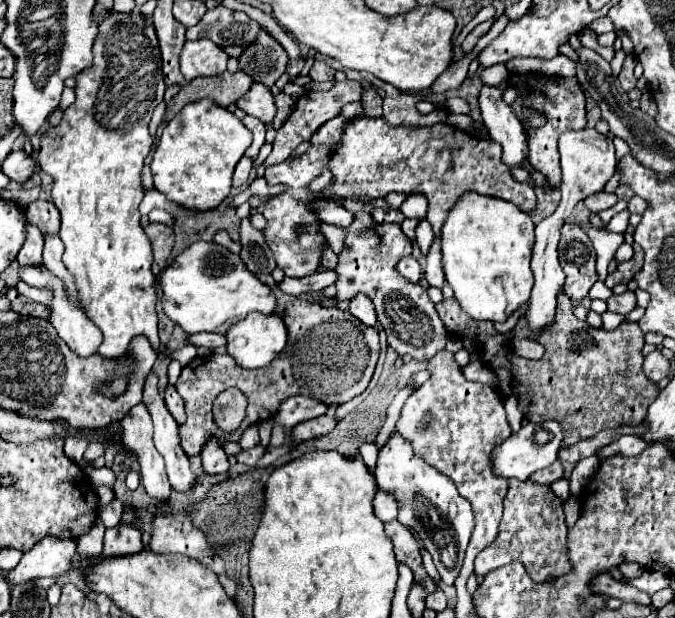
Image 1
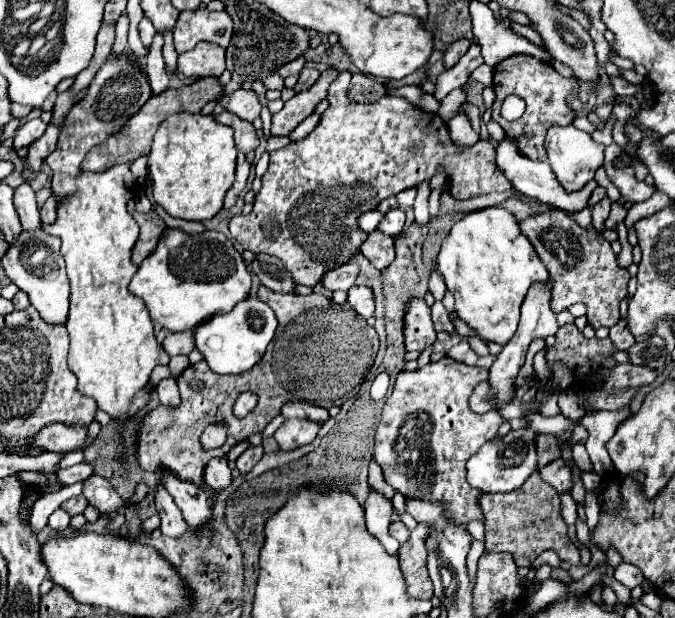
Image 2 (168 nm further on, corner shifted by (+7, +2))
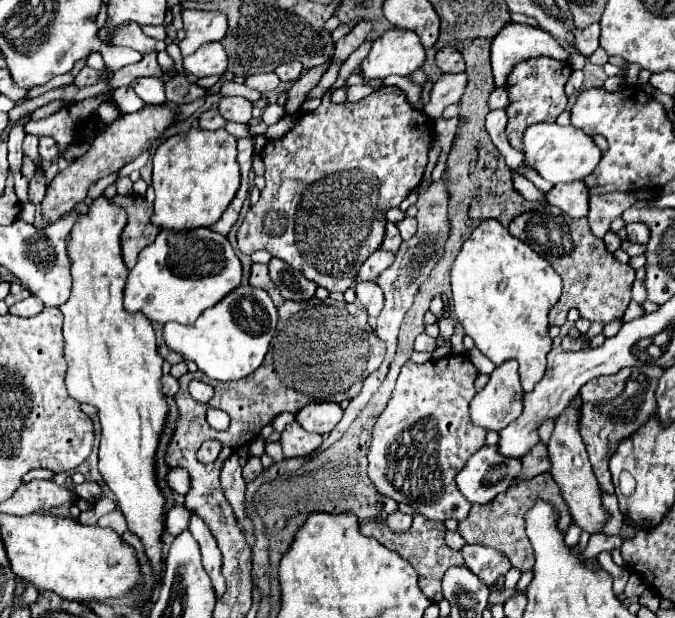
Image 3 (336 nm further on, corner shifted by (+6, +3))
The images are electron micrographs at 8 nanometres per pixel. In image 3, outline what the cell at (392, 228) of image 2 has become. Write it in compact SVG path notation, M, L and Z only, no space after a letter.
M405 217L403 221L397 223L397 229L401 231L401 237L403 237L403 239L409 239L409 237L417 231L417 221L415 221L415 217Z

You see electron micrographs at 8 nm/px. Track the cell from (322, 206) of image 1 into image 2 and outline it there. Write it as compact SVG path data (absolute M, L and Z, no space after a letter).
M378 210L366 212L366 216L362 216L362 220L360 220L360 226L364 232L374 232L378 228L378 224L382 222L382 218L384 218L384 214Z

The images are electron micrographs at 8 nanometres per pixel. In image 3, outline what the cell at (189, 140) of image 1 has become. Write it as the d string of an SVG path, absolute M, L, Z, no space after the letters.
M191 127L189 131L185 133L177 133L169 139L165 139L157 149L155 149L155 155L153 155L153 187L155 187L155 211L153 211L153 217L151 221L157 225L157 227L165 227L165 229L171 229L171 231L187 231L187 229L195 229L195 227L209 227L213 225L221 215L223 211L227 209L227 205L231 203L231 199L235 197L237 189L239 189L239 165L235 161L237 157L237 141L233 135L229 135L227 131L219 129L219 131L207 131L207 129L201 129L201 127Z

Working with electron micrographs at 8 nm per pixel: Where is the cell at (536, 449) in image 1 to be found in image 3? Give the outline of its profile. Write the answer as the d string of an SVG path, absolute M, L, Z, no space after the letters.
M497 447L479 449L457 475L457 487L471 503L489 503L507 491L521 473L521 459L503 459Z

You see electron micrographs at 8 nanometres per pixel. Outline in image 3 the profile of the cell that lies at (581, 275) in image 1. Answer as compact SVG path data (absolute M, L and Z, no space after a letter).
M543 205L535 211L527 211L525 215L515 217L509 225L509 233L527 243L543 259L547 259L563 281L559 303L555 303L549 315L551 325L563 325L571 307L577 307L581 311L581 317L589 319L591 323L599 321L601 325L623 317L631 301L629 291L635 281L635 271L631 265L619 263L607 251L603 239L591 235L587 217L573 219L569 215L563 215L563 211L553 205Z

